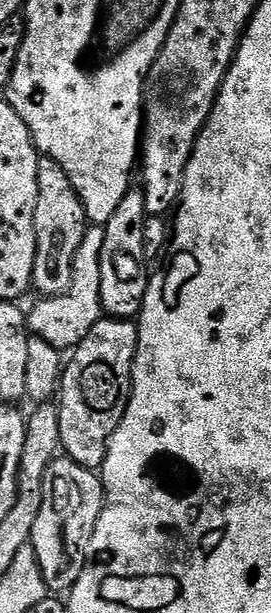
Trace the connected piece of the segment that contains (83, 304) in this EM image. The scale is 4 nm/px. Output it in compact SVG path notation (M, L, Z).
M99 226L88 227L85 238L81 242L81 250L77 250L77 258L73 266L73 282L69 290L60 296L48 296L40 299L27 312L27 327L33 336L45 338L49 346L60 350L74 350L79 343L93 330L93 326L104 315L101 306L101 246L103 245L103 230Z

